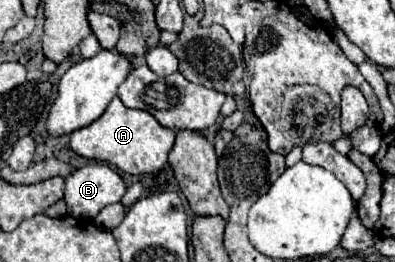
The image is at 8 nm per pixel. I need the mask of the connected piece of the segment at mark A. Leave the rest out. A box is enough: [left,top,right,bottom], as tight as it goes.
[70,96,174,174]

